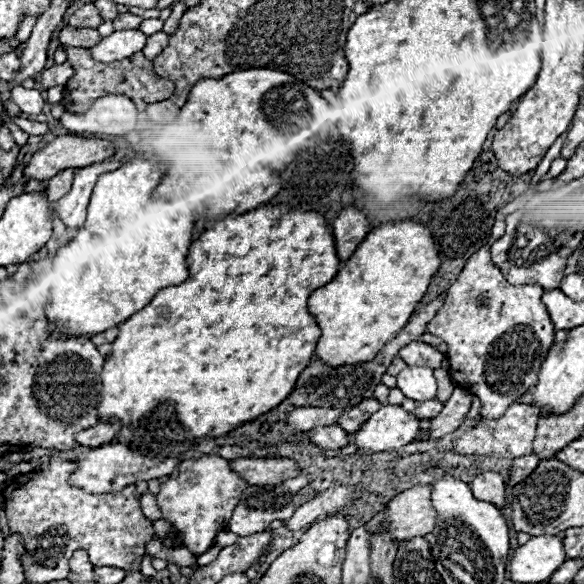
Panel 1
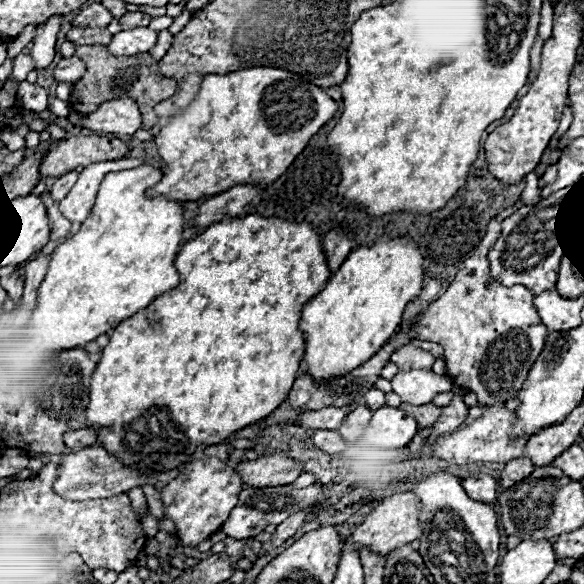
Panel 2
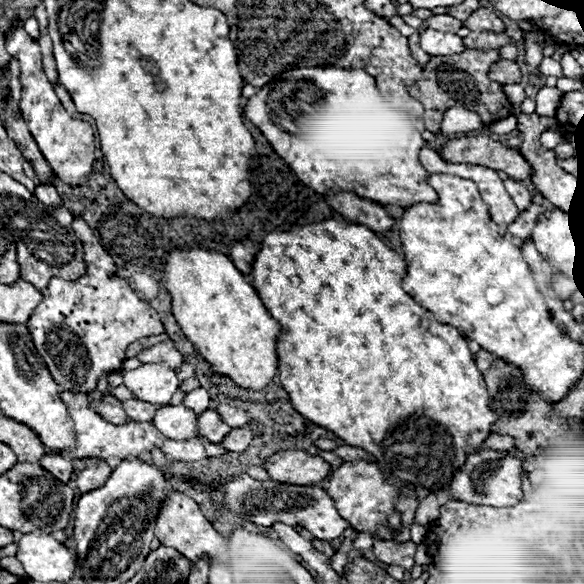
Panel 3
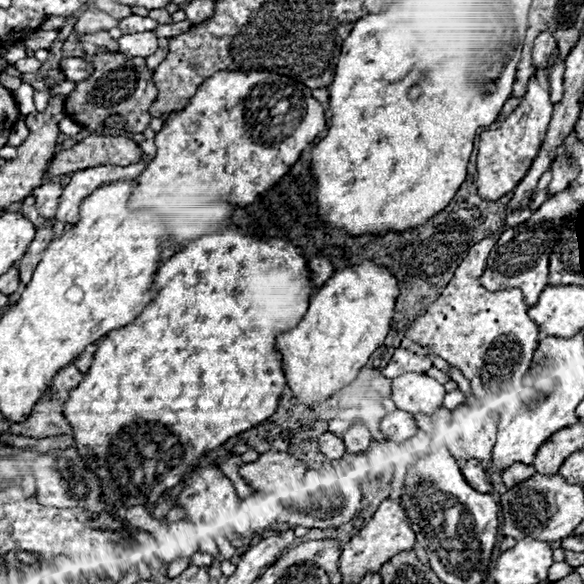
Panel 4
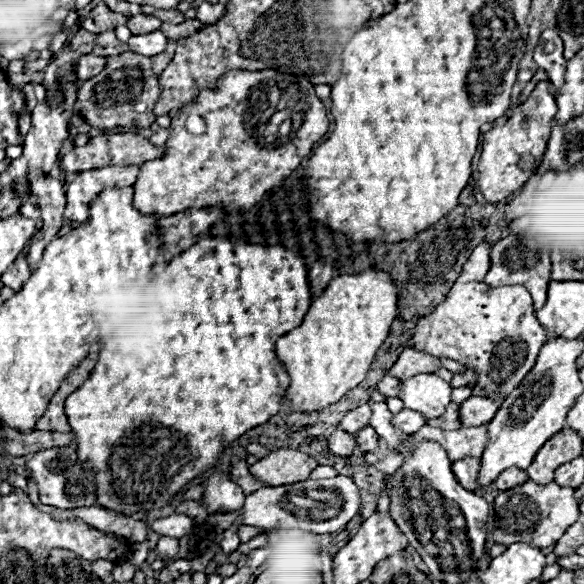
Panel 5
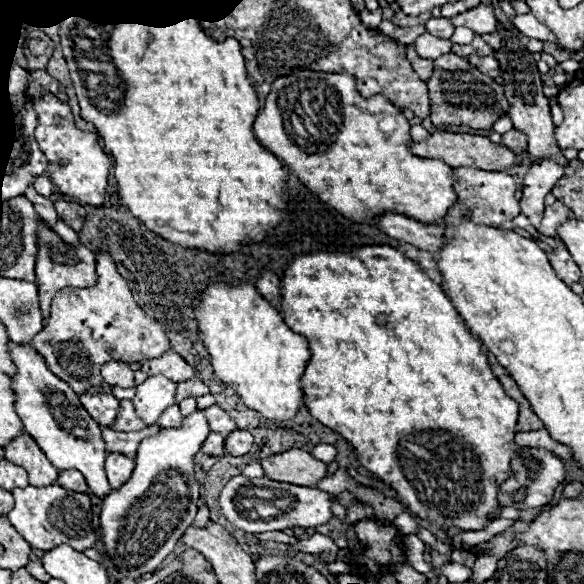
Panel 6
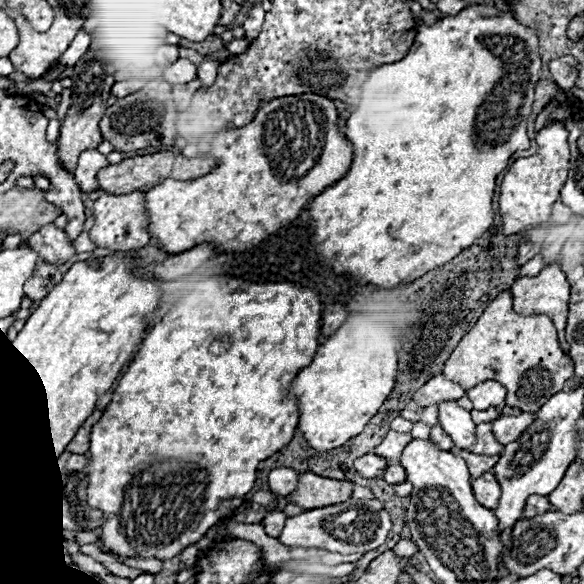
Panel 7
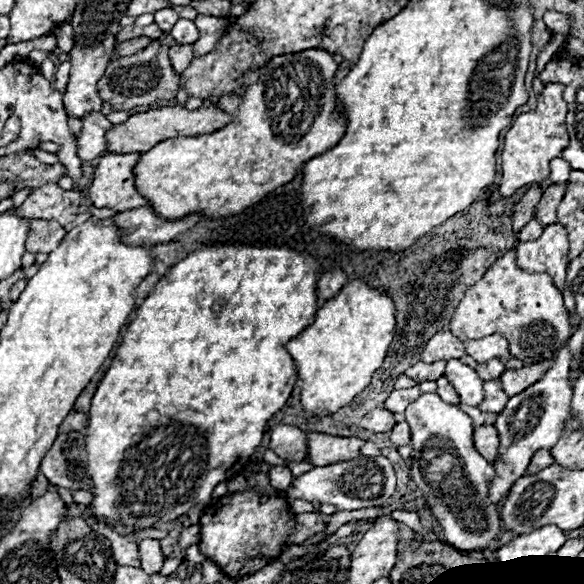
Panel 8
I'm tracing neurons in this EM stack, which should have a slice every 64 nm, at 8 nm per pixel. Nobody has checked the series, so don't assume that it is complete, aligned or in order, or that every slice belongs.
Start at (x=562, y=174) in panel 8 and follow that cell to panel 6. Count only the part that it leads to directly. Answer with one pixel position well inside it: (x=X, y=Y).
(x=43, y=185)

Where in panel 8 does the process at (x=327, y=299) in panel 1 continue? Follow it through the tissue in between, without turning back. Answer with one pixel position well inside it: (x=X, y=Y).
(x=336, y=359)

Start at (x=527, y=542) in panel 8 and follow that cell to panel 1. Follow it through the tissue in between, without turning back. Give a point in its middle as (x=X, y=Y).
(x=533, y=563)

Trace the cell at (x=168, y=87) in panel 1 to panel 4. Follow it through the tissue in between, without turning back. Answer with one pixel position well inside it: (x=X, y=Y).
(x=121, y=85)

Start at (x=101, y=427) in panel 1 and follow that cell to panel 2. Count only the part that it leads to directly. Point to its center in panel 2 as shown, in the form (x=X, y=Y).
(x=82, y=438)

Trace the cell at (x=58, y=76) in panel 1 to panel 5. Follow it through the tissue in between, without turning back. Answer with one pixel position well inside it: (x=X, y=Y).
(x=89, y=65)

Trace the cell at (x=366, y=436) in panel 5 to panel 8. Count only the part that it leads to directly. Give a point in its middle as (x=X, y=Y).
(x=401, y=436)

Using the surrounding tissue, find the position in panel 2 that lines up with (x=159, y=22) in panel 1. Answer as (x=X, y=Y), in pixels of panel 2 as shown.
(x=165, y=19)

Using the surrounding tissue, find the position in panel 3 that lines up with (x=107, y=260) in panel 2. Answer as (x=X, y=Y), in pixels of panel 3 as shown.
(x=468, y=263)

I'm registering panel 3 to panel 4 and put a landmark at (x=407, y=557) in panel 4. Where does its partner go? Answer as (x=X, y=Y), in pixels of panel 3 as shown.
(x=167, y=554)

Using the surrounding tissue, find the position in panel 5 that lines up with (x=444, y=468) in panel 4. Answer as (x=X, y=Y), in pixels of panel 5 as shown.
(x=439, y=471)

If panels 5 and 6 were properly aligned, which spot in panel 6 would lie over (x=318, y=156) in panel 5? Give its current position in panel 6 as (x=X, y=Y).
(x=265, y=156)

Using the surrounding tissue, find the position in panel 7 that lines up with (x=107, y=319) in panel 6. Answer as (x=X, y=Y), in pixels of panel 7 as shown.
(x=500, y=342)

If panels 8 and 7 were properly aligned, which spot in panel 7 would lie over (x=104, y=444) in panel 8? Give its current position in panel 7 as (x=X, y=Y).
(x=99, y=484)

